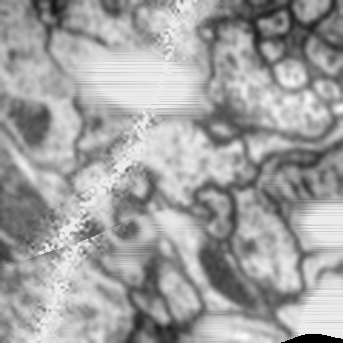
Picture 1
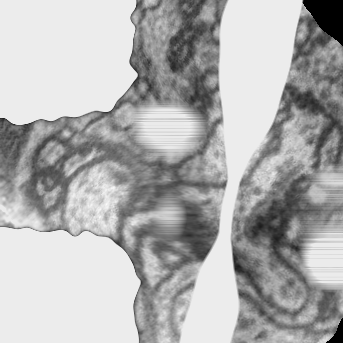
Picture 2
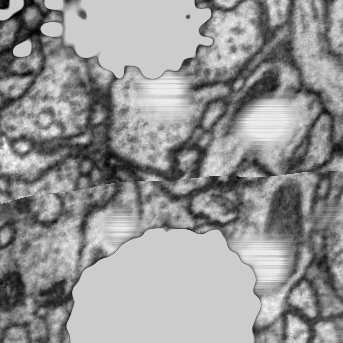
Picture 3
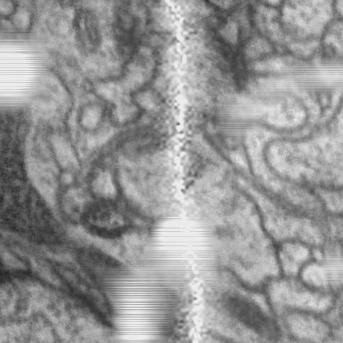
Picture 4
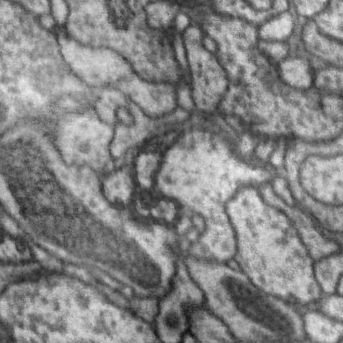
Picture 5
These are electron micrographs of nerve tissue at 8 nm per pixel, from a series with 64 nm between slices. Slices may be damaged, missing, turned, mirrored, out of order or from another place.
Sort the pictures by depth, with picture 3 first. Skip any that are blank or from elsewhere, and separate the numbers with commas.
3, 1, 5, 2, 4

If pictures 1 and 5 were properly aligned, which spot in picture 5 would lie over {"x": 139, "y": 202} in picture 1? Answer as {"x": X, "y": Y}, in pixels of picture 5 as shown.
{"x": 175, "y": 222}

